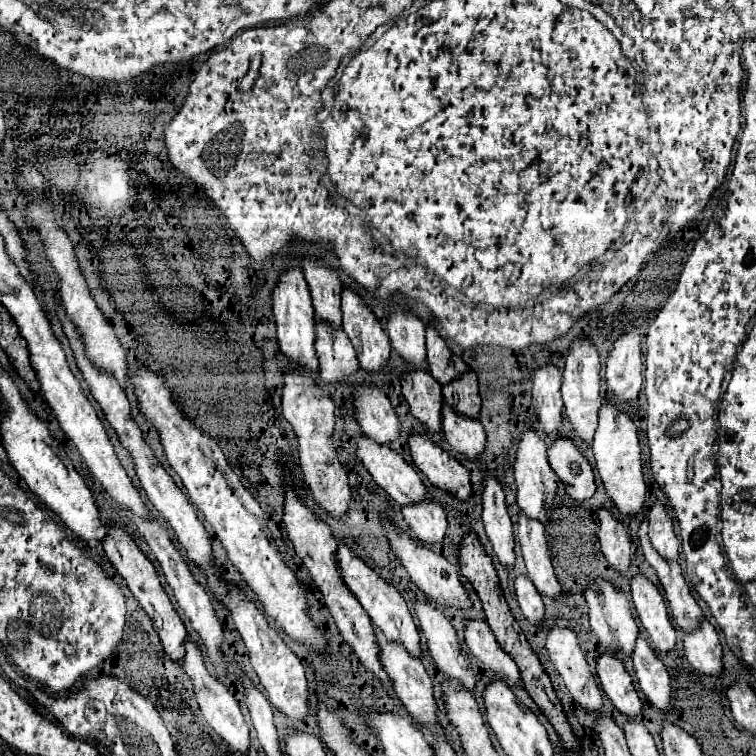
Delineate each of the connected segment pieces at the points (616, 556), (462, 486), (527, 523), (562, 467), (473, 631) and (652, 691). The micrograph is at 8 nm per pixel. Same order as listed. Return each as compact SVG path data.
M608 509L598 511L598 521L600 521L598 539L602 545L604 557L616 571L628 571L628 567L630 567L630 535L628 535L626 527Z
M410 433L408 445L414 465L430 479L432 485L460 499L470 495L470 473L462 467L458 459L450 457L442 447L434 445L420 433Z
M522 511L518 513L518 541L522 547L522 557L526 561L528 579L536 585L536 589L556 599L560 595L560 583L552 569L552 559L546 545L544 525L536 519L530 519Z
M560 437L548 447L548 463L572 499L584 501L594 495L596 483L592 465L570 437Z
M476 617L466 619L464 643L472 651L472 655L478 661L482 661L494 675L510 683L520 683L520 671L514 659L498 645L490 625L484 619L476 619Z
M640 635L634 643L632 663L634 663L640 691L648 697L652 705L660 709L668 709L670 707L670 675L664 663L648 645L648 641Z

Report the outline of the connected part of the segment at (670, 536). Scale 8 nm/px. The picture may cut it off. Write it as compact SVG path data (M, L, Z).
M656 501L652 509L648 511L648 521L650 521L650 541L654 549L664 557L664 559L678 559L678 539L674 533L672 517L668 509Z

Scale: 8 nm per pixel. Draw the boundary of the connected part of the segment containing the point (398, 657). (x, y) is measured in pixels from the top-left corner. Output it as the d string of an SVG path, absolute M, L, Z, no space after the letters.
M376 633L376 637L378 637L378 649L380 649L380 651L378 651L378 659L380 659L384 671L388 673L388 677L390 677L390 681L392 681L392 687L394 687L394 691L396 691L396 695L398 695L398 699L400 699L402 705L408 709L410 717L412 717L414 721L422 723L424 727L430 727L430 731L438 733L438 737L444 737L444 739L448 741L448 737L444 735L442 727L436 723L436 701L434 701L434 695L432 695L432 693L434 693L434 691L432 691L432 681L430 681L428 673L424 671L422 661L416 659L416 657L412 657L412 655L404 649L404 645L402 645L400 641L386 641L386 639L380 637L380 633Z

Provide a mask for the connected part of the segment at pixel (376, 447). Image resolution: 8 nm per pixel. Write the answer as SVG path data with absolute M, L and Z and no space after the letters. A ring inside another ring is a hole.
M360 435L356 439L356 445L356 455L362 465L396 503L408 505L426 497L426 487L420 475L394 449L376 443L368 435Z

